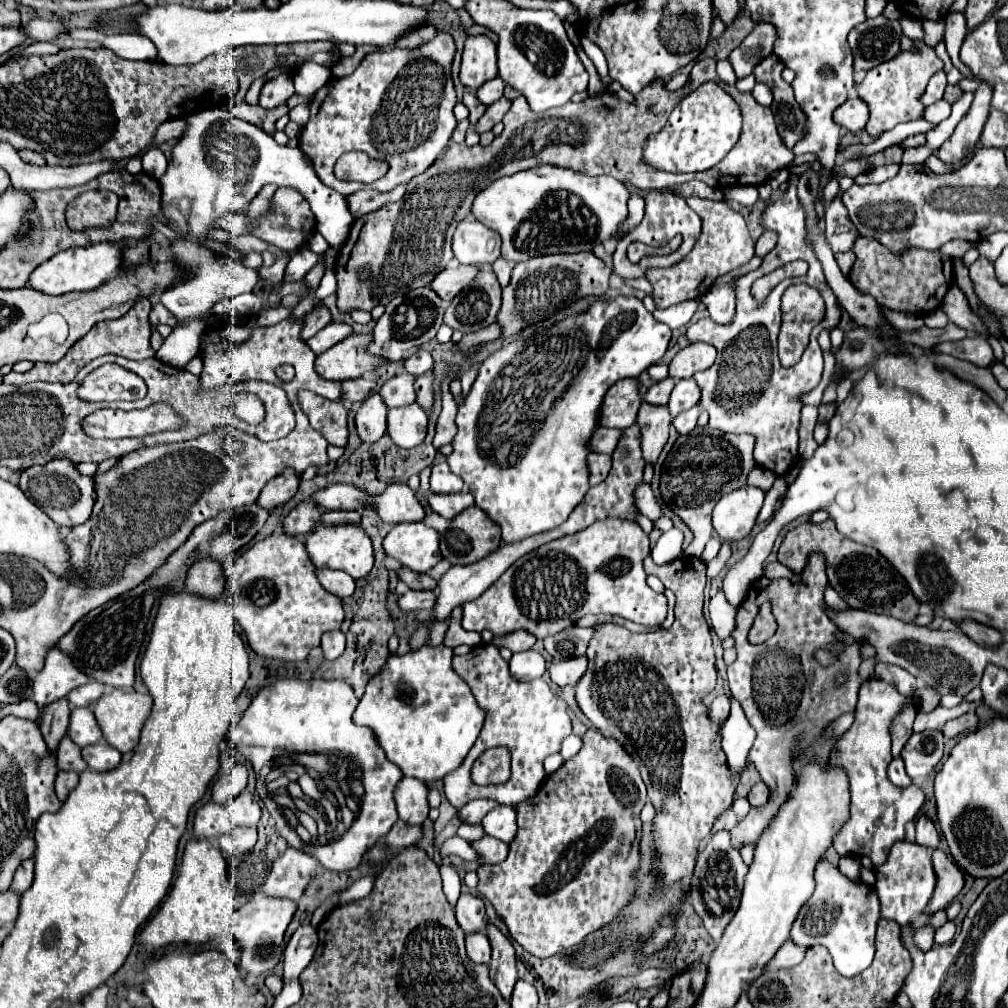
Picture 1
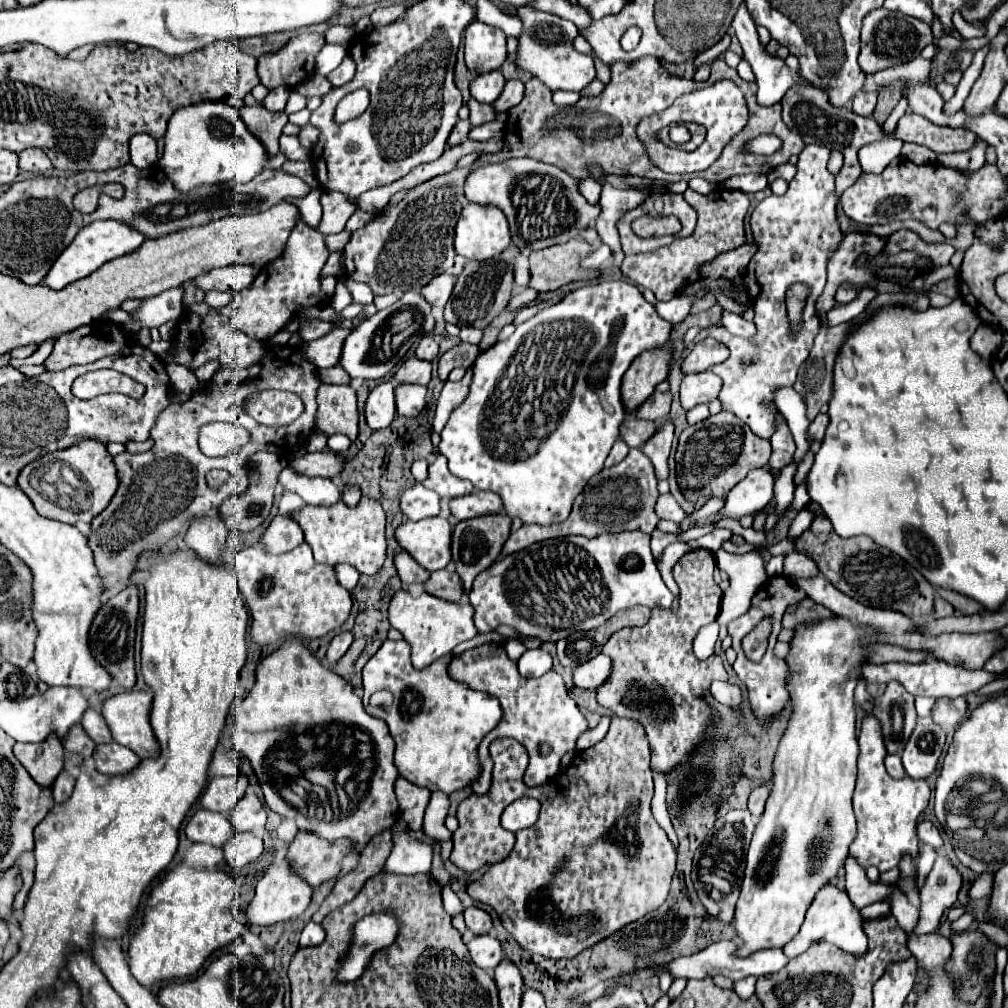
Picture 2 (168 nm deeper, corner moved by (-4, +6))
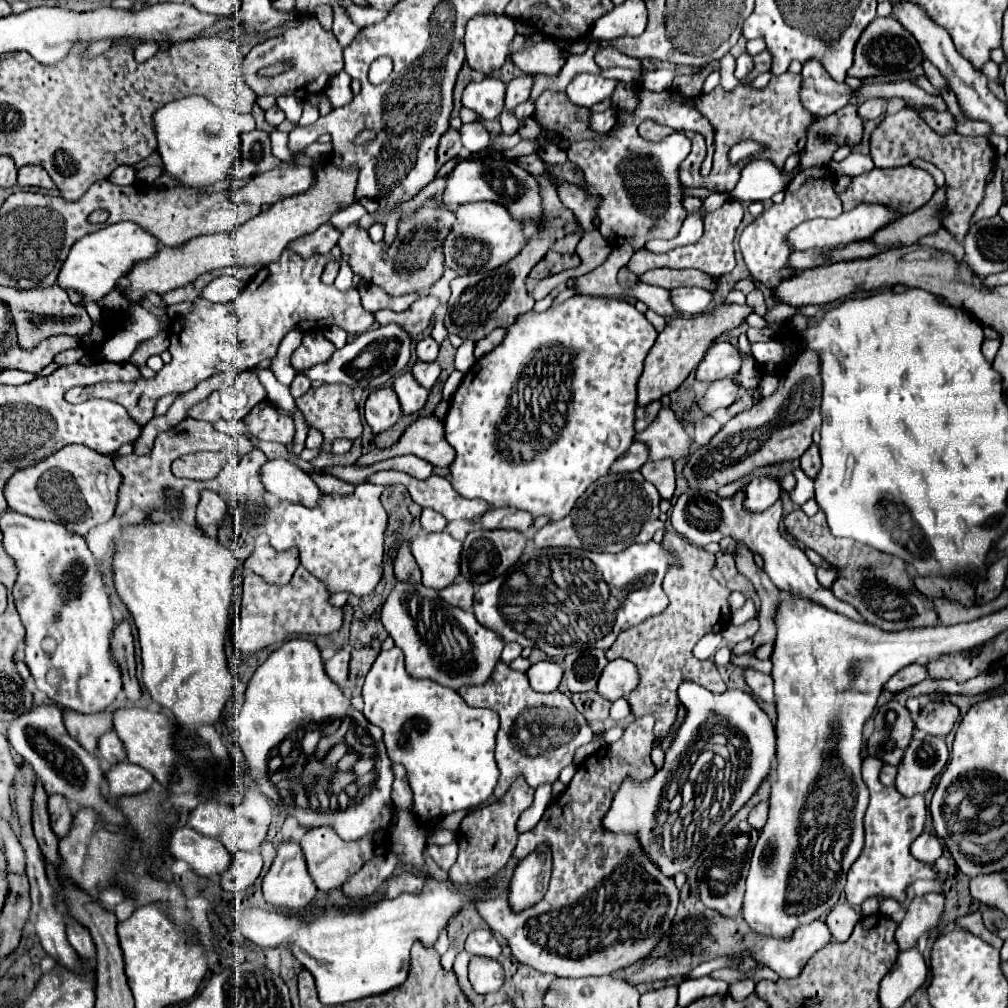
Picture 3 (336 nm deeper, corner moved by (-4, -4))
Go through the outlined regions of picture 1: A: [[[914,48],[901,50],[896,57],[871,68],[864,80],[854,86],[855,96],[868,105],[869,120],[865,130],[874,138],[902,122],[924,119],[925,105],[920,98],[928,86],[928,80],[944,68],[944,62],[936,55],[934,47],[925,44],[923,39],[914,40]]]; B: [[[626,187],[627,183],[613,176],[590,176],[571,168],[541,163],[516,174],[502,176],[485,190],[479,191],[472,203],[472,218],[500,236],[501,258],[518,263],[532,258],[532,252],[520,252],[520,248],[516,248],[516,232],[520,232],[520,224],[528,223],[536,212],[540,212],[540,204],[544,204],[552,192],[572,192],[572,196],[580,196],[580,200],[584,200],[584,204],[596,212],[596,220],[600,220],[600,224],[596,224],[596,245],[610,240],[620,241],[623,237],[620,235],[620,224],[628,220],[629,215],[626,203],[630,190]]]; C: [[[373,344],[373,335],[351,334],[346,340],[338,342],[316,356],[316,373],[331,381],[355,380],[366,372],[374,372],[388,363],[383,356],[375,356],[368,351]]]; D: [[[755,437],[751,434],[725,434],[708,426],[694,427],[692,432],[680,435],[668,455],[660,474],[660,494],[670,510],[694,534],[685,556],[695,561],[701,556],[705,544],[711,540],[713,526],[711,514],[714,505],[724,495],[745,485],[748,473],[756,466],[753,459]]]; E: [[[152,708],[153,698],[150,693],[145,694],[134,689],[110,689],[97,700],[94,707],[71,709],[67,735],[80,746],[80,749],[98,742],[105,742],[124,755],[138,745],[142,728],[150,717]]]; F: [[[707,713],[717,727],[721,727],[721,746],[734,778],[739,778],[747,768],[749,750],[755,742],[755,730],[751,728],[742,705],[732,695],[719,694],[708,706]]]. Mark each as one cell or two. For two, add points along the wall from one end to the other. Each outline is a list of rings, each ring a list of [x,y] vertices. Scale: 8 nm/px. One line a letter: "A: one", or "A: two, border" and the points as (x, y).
A: one
B: one
C: one
D: one
E: two, border (92, 707), (91, 710), (101, 731), (103, 741)
F: two, border (729, 696), (729, 716), (721, 727)

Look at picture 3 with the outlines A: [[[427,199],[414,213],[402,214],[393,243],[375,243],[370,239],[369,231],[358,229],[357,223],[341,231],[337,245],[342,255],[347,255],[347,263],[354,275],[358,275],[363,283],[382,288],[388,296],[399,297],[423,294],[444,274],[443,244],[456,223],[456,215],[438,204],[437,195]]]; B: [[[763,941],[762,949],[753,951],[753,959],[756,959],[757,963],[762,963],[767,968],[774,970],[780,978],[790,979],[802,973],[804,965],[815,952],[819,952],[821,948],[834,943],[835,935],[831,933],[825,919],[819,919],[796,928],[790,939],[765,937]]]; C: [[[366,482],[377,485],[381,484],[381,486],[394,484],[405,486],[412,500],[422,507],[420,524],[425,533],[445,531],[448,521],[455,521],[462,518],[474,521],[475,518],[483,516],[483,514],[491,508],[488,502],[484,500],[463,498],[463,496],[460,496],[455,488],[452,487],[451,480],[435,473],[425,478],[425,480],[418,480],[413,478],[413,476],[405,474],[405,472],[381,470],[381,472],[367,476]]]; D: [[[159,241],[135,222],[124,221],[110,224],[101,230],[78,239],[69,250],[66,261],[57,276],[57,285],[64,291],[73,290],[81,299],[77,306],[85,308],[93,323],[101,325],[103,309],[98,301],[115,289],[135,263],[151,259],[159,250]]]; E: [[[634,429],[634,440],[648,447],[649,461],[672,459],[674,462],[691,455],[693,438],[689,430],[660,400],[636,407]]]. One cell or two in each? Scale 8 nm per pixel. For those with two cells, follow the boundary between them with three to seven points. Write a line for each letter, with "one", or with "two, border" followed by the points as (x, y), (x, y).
A: one
B: one
C: two, border (422, 509), (430, 507), (447, 521)
D: one
E: two, border (663, 406), (645, 428), (635, 433)

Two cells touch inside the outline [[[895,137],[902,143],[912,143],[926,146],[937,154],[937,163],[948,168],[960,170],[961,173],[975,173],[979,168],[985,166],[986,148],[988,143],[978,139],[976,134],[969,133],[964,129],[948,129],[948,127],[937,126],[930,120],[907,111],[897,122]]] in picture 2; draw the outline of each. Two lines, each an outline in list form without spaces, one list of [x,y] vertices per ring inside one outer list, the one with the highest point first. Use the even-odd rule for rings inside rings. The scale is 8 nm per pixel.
[[[907,111],[897,122],[895,137],[902,143],[926,146],[935,154],[953,154],[974,148],[978,137],[969,130],[948,129]]]
[[[978,139],[974,148],[965,152],[958,152],[953,154],[937,155],[937,163],[948,168],[960,170],[961,173],[969,172],[975,173],[979,168],[985,166],[985,155],[988,143]]]

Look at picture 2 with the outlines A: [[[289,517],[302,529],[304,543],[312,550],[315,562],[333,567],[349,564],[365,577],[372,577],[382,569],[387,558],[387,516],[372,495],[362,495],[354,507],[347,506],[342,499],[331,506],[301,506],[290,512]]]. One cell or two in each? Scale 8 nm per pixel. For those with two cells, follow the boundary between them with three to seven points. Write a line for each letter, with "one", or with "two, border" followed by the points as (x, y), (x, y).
A: one

